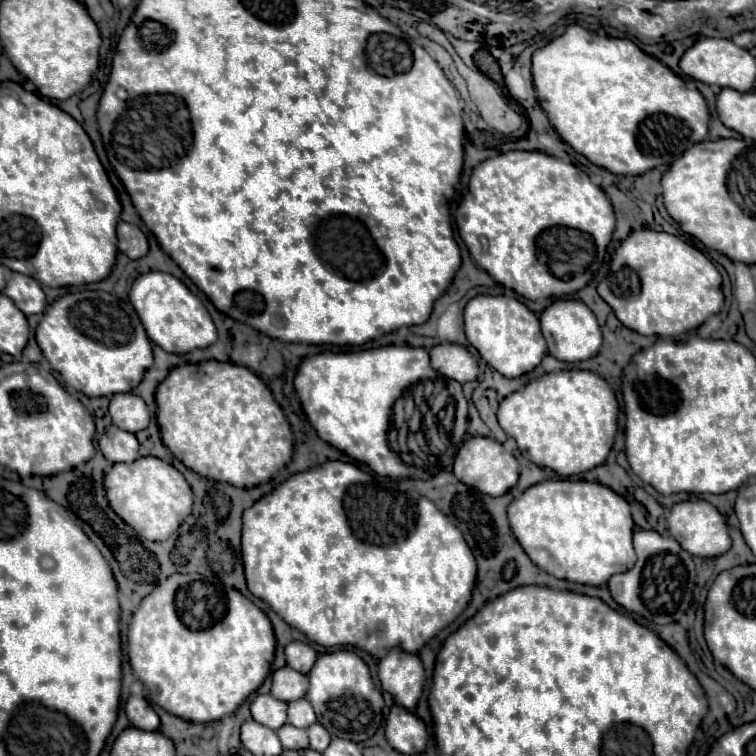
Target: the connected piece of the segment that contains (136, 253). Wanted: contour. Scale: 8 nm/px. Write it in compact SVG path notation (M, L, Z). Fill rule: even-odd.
M119 222L117 224L117 238L119 238L117 248L123 254L127 254L131 260L143 258L147 254L147 250L149 250L149 244L147 244L145 234L137 226L133 226L133 224Z

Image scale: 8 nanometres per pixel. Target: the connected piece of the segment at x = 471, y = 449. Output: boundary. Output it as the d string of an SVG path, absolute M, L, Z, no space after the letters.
M469 438L455 456L455 476L483 494L503 496L519 480L519 462L493 438Z

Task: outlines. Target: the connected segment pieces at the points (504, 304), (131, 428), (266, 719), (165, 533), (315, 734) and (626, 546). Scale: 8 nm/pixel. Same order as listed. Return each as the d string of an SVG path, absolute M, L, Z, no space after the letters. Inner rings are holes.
M479 294L469 300L465 306L465 334L479 350L481 358L505 378L521 378L523 374L533 372L547 354L539 318L517 298Z
M133 392L127 394L115 394L111 398L109 414L113 418L113 424L125 432L139 432L149 426L149 410L147 404Z
M259 694L251 704L251 714L255 722L271 730L277 730L287 724L287 704L273 698L271 694Z
M153 456L139 458L133 464L113 464L105 476L105 494L109 506L119 514L141 538L151 542L167 540L193 508L193 492L183 474Z
M319 722L313 724L313 726L309 726L307 734L309 734L309 740L311 740L311 748L317 750L317 752L325 752L325 748L331 742L331 734Z
M549 480L535 484L511 502L509 522L533 564L559 580L603 586L609 576L625 572L637 560L631 540L635 524L629 504L599 482Z

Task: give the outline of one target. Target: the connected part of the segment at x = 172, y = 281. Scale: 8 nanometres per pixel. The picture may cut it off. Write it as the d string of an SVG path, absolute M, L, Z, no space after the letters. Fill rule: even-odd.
M165 272L141 274L129 292L129 300L145 324L147 336L169 354L187 354L195 348L207 348L217 340L217 328L201 300L175 276Z

